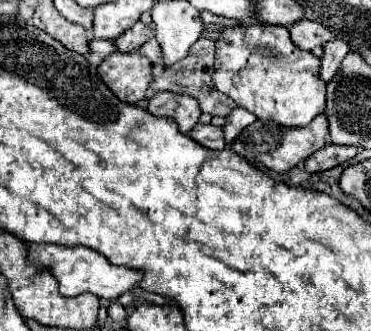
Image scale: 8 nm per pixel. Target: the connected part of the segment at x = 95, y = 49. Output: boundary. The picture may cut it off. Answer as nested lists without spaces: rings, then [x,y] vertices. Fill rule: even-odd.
[[[90,40],[88,62],[98,68],[98,66],[102,64],[102,60],[104,60],[108,54],[112,54],[112,52],[116,52],[116,46],[114,46],[112,40]]]

